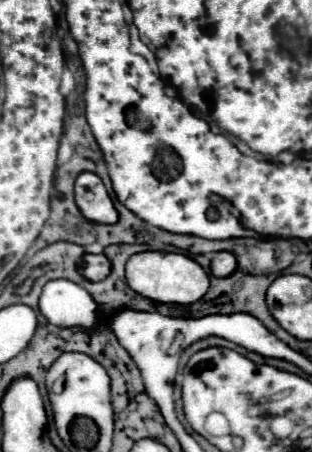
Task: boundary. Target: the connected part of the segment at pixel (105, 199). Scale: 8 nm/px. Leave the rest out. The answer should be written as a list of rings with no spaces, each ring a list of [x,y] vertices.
[[[81,172],[75,180],[75,202],[81,214],[99,224],[115,224],[117,210],[101,182],[101,178],[93,172]]]

